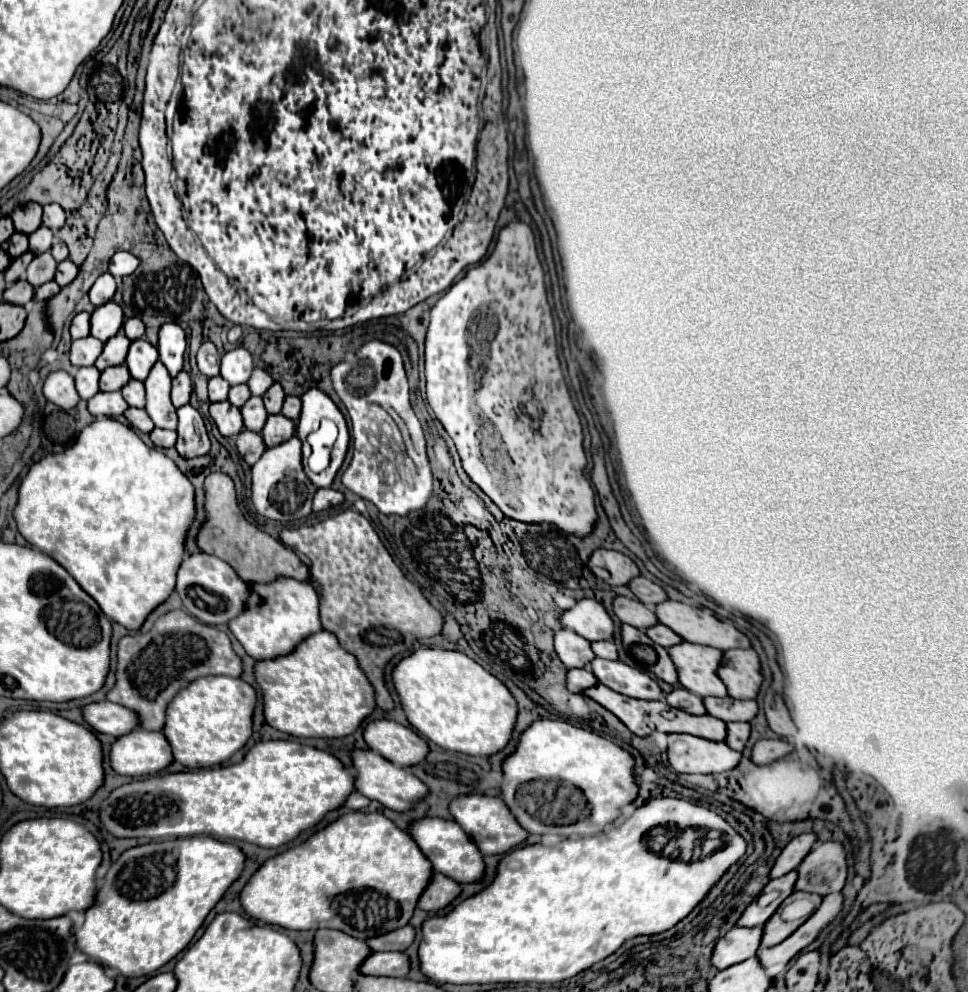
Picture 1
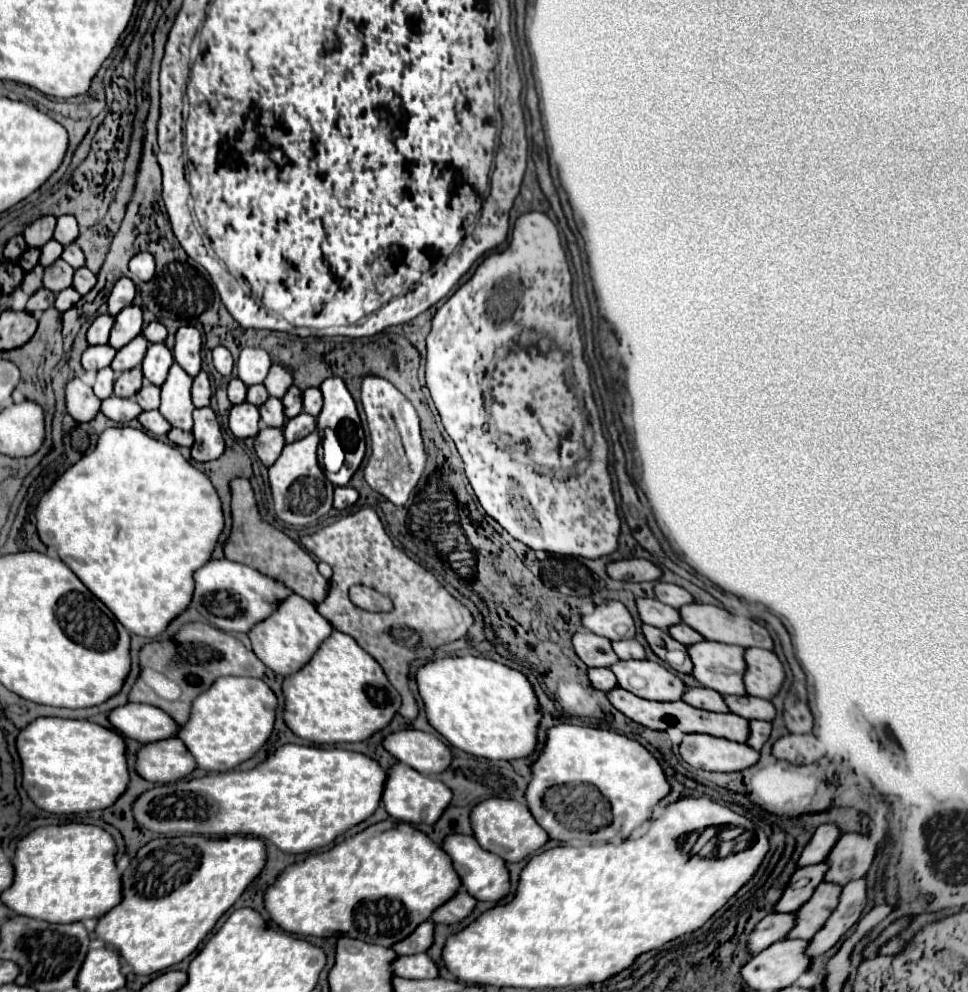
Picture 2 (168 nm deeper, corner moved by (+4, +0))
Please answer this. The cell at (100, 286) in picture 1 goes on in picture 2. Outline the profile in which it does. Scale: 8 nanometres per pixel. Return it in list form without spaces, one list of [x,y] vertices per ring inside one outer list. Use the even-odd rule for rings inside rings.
[[[121,278],[119,282],[115,282],[113,290],[111,290],[111,296],[109,296],[109,314],[119,314],[119,310],[123,310],[123,306],[129,306],[133,304],[135,300],[135,294],[137,294],[137,288],[133,284],[131,278]]]

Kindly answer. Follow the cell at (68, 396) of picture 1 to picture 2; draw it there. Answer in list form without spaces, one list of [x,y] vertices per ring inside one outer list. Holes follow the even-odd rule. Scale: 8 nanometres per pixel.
[[[75,378],[67,384],[67,410],[77,422],[85,424],[91,422],[101,412],[101,400],[95,398],[91,386]]]

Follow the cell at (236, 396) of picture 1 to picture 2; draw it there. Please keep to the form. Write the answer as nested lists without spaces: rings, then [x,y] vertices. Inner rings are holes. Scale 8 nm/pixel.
[[[263,384],[249,386],[249,392],[247,392],[247,402],[251,402],[251,404],[259,406],[259,404],[263,404],[267,398],[269,398],[269,392],[267,392],[267,388],[265,388]]]

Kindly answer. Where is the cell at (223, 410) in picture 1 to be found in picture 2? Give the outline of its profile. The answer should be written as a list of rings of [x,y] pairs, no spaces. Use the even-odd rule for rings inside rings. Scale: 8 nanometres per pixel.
[[[249,402],[233,406],[229,428],[237,438],[255,438],[259,434],[259,406]]]

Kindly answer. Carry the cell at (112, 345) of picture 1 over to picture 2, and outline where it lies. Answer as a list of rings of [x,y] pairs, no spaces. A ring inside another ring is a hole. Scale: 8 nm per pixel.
[[[137,336],[133,342],[129,342],[125,348],[121,348],[121,350],[117,352],[113,364],[111,364],[111,368],[115,370],[115,374],[121,374],[121,372],[131,370],[131,368],[135,368],[135,366],[141,366],[143,354],[147,352],[147,346],[149,346],[147,338]]]

